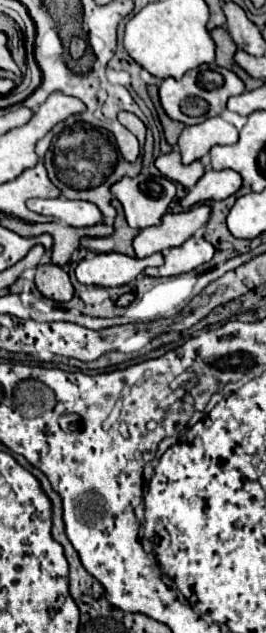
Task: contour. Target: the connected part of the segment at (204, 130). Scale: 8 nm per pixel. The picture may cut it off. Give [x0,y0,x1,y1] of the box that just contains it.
[179,117,239,165]

